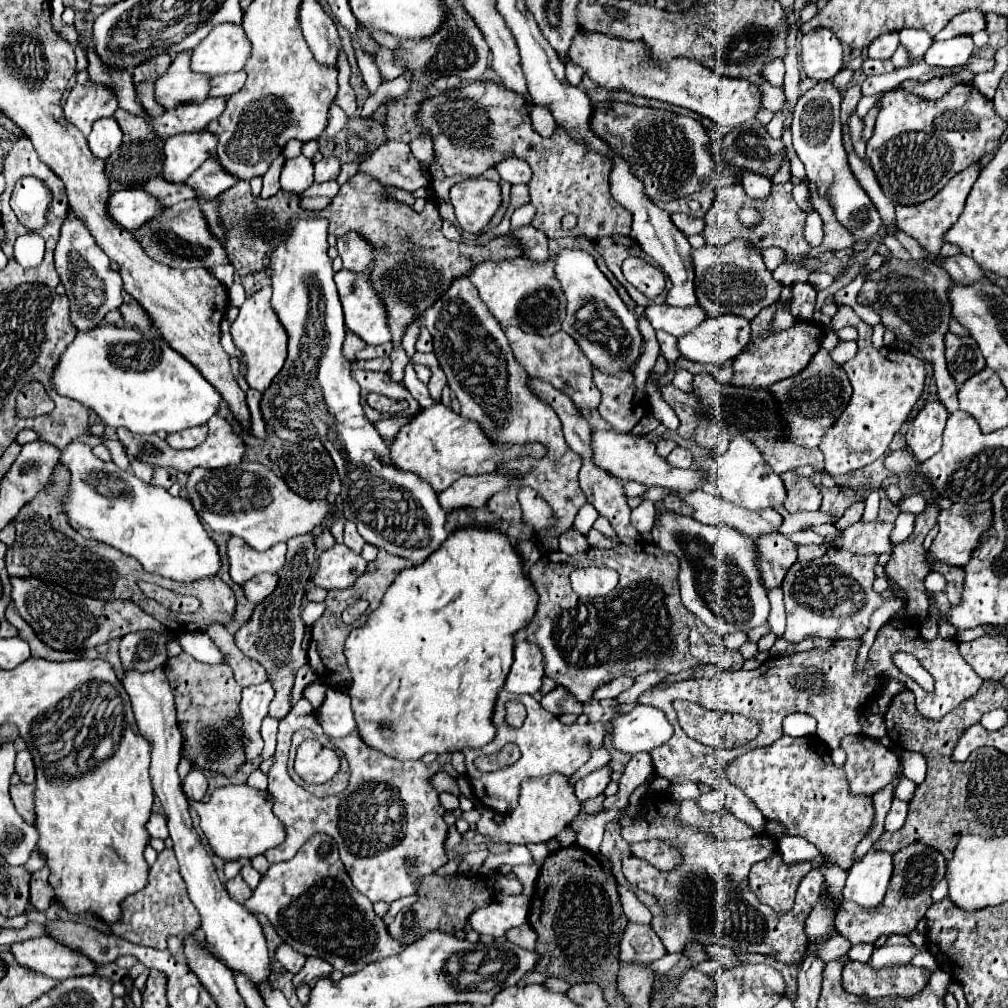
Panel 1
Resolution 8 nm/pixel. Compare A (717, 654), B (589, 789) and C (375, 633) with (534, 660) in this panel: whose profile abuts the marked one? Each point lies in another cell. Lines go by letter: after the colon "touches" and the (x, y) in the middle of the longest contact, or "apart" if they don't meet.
A: touches (544, 662)
B: apart
C: touches (511, 665)

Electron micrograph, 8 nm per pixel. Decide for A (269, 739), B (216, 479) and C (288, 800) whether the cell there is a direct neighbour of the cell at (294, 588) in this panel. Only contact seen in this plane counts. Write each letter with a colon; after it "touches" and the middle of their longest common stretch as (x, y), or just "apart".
A: touches (273, 717)
B: touches (298, 535)
C: touches (287, 714)

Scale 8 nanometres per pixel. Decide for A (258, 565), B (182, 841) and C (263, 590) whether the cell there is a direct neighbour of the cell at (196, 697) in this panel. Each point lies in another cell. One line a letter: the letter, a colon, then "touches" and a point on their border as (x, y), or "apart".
A: apart
B: touches (174, 708)
C: apart

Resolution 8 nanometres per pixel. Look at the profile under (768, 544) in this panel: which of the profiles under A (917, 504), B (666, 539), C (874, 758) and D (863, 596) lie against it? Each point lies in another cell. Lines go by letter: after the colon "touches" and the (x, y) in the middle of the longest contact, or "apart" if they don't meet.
A: apart
B: touches (757, 560)
C: apart
D: touches (786, 573)

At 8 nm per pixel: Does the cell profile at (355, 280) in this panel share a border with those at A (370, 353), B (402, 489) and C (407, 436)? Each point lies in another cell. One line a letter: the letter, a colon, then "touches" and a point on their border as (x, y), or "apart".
A: touches (379, 344)
B: touches (339, 300)
C: apart

